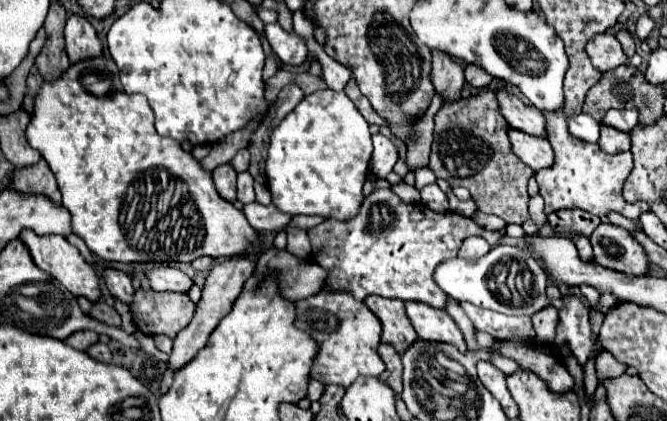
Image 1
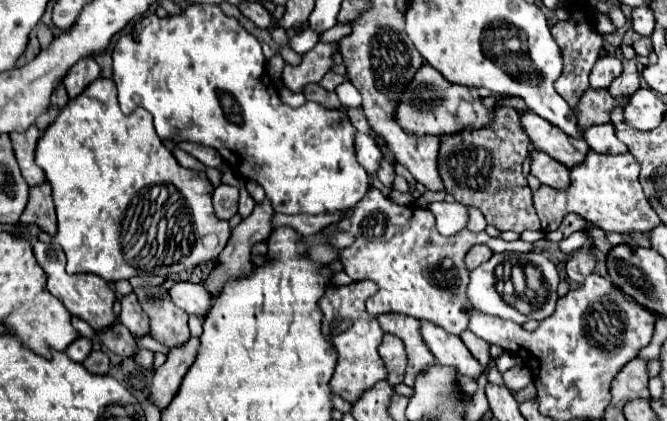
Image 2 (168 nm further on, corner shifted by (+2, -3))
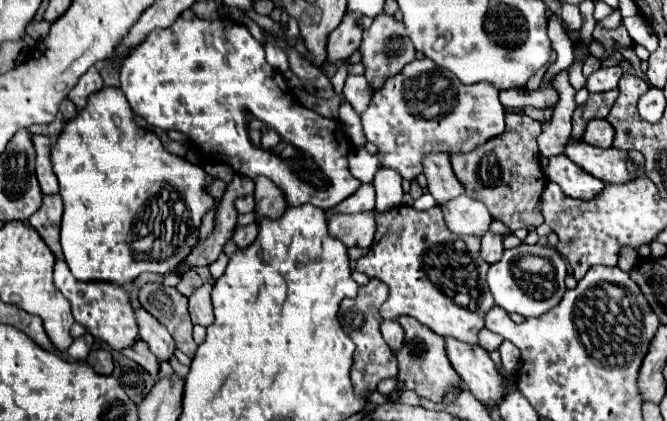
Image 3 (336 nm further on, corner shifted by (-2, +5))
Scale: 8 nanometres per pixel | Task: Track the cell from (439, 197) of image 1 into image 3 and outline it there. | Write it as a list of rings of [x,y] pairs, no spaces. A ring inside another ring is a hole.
[[[466,194],[442,204],[444,220],[456,236],[484,236],[492,224],[488,208]]]

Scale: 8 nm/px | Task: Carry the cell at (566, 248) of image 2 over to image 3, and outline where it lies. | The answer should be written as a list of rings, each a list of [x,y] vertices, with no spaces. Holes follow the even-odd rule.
[[[398,206],[386,212],[372,210],[372,214],[378,222],[376,238],[370,252],[356,262],[356,270],[368,274],[370,278],[378,278],[388,286],[388,298],[380,306],[380,316],[384,320],[394,320],[406,314],[428,326],[438,336],[450,336],[460,342],[478,346],[478,332],[484,328],[484,314],[490,312],[492,306],[496,306],[486,284],[486,272],[490,266],[480,258],[480,238],[454,236],[446,228],[440,206],[434,206],[426,212]]]

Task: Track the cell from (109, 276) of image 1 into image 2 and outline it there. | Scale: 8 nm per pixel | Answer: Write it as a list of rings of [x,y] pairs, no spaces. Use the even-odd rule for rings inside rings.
[[[130,292],[130,294],[122,296],[120,306],[122,306],[120,322],[122,322],[134,336],[148,334],[148,316],[146,316],[144,310],[140,308],[140,302],[138,302],[136,294]]]

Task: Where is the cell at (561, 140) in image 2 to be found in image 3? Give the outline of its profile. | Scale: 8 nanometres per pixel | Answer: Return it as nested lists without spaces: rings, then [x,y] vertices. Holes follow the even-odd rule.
[[[570,140],[564,148],[564,154],[602,182],[626,184],[626,180],[634,180],[634,172],[638,172],[638,164],[634,164],[626,152],[616,148],[594,148],[582,140]]]

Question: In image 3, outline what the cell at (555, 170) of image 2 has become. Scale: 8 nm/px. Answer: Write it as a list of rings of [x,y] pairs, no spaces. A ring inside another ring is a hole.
[[[554,156],[546,168],[546,176],[556,182],[564,194],[576,200],[592,200],[602,192],[602,180],[590,176],[582,168],[578,168],[568,156]]]

